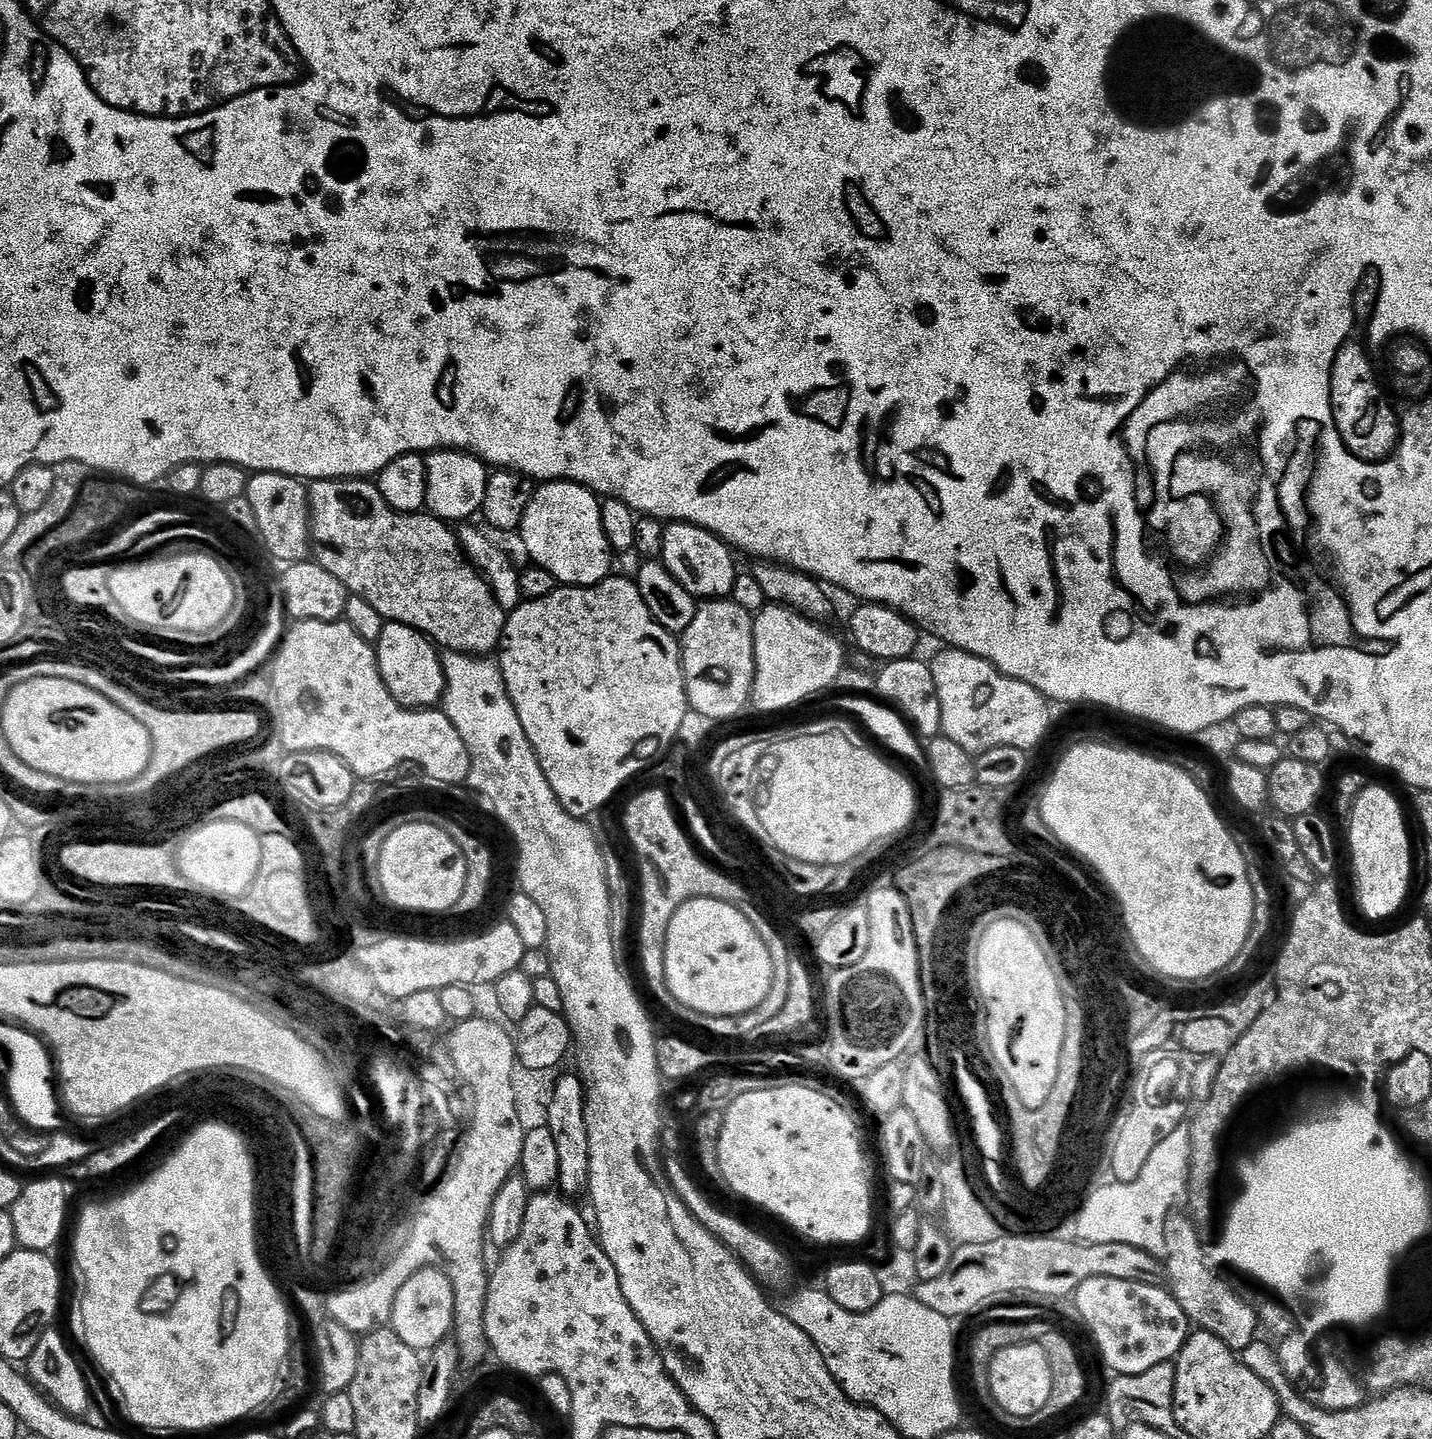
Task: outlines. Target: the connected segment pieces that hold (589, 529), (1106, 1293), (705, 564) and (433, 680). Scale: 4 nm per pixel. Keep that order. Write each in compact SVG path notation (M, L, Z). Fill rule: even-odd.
M569 480L544 482L537 488L540 489L529 495L518 529L518 537L529 558L536 561L538 567L544 567L561 585L601 584L609 575L608 548L604 545L601 501L596 493Z
M1086 1278L1086 1282L1082 1282L1076 1287L1074 1295L1071 1297L1070 1303L1076 1307L1076 1316L1082 1323L1088 1327L1088 1332L1092 1335L1092 1340L1096 1343L1096 1348L1100 1351L1100 1356L1104 1359L1106 1367L1112 1371L1116 1376L1133 1376L1134 1374L1142 1374L1146 1370L1150 1370L1150 1366L1158 1366L1159 1364L1167 1364L1175 1361L1176 1357L1180 1355L1180 1348L1184 1345L1186 1339L1186 1319L1184 1312L1180 1309L1178 1302L1172 1296L1171 1291L1167 1287L1160 1288L1159 1283L1143 1284L1142 1282L1125 1282L1119 1278Z
M668 522L663 525L659 563L694 598L724 598L729 595L728 591L736 584L736 564L732 556L733 551L723 540L696 524Z
M388 622L383 626L380 637L374 640L374 651L376 673L384 683L384 689L401 708L428 710L439 705L444 694L444 670L441 659L436 658L433 641L417 628L405 624Z

